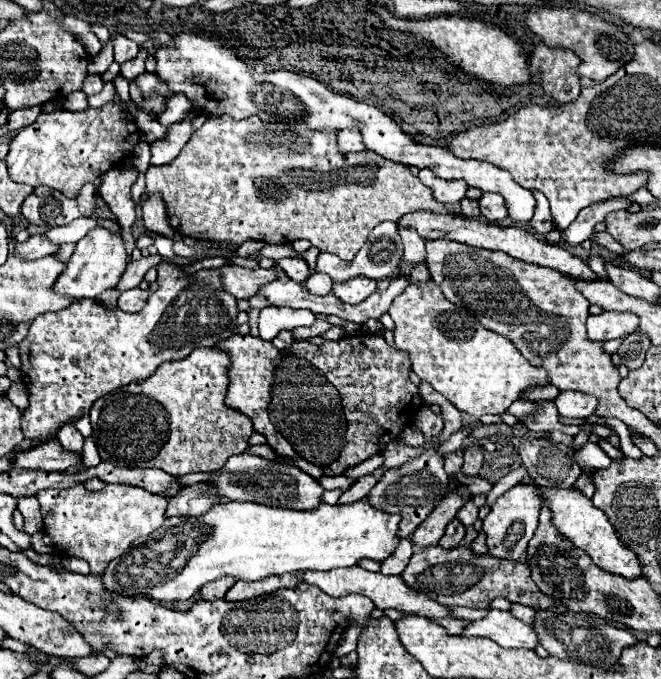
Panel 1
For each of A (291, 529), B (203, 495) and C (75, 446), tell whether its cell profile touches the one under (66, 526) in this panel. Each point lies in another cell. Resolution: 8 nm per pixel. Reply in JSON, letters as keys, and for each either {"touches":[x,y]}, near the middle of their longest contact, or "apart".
{"A":{"touches":[128,549]},"B":{"touches":[167,508]},"C":"apart"}

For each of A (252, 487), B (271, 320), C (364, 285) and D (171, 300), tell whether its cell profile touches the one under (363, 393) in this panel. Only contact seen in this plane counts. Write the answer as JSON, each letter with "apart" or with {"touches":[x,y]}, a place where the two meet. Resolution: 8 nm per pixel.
{"A":{"touches":[305,471]},"B":{"touches":[264,339]},"C":"apart","D":{"touches":[224,338]}}

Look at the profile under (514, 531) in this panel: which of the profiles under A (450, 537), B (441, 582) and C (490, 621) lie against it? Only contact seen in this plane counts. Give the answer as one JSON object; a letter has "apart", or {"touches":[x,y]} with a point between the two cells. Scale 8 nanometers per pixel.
{"A":"apart","B":{"touches":[504,559]},"C":"apart"}

